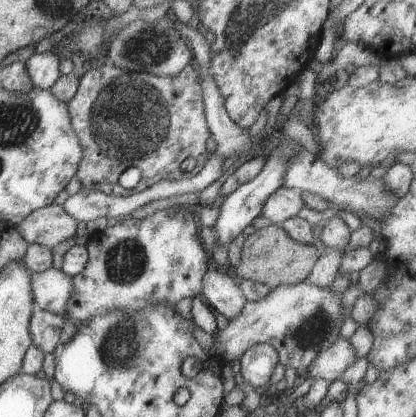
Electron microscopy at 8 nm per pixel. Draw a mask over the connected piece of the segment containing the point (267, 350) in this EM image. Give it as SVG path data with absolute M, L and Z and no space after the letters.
M255 344L248 347L239 359L239 381L251 387L263 387L269 381L278 355L271 345Z

